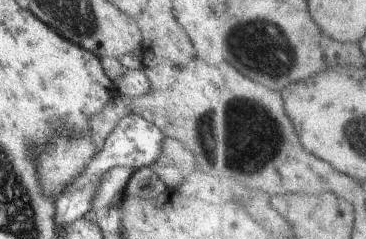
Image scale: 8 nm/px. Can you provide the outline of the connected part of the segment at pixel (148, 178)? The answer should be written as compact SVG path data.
M148 167L134 170L123 187L122 198L150 200L167 192L165 183Z

